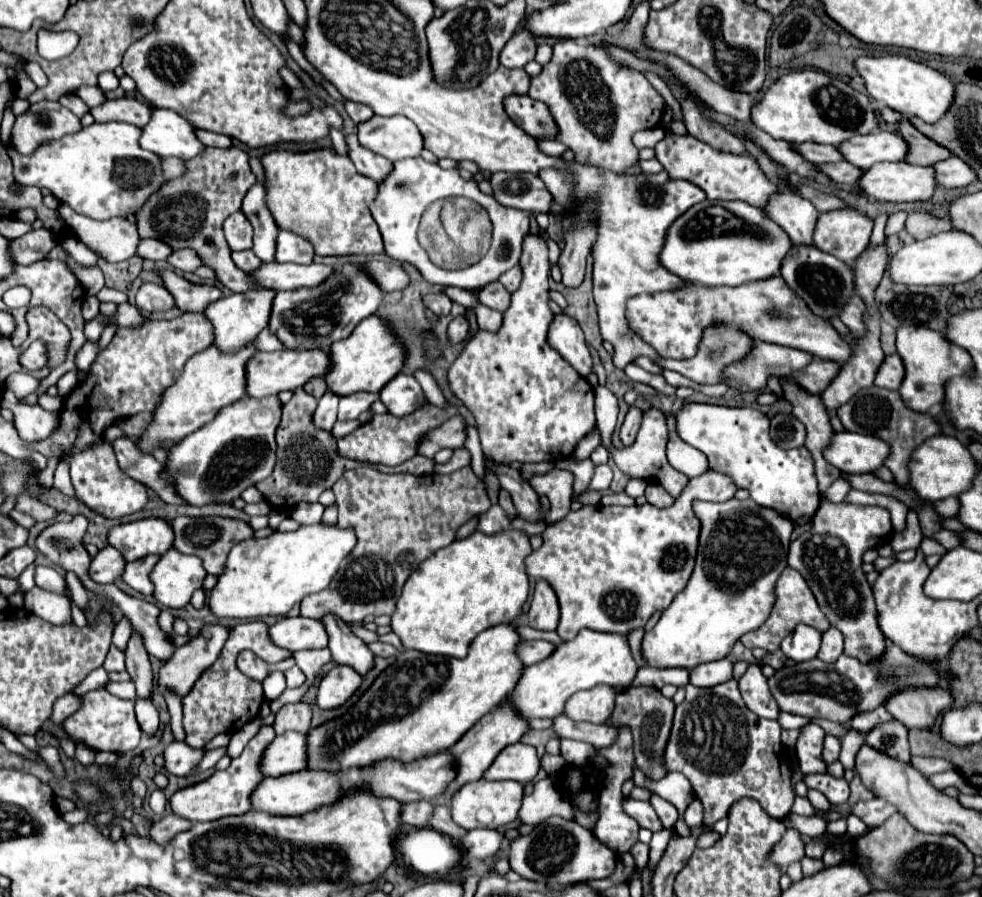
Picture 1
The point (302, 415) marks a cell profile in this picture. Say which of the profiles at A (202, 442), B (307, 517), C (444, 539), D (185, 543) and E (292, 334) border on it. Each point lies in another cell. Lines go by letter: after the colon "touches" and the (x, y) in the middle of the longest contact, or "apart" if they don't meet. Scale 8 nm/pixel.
A: touches (276, 448)
B: touches (301, 502)
C: touches (344, 472)
D: apart
E: apart

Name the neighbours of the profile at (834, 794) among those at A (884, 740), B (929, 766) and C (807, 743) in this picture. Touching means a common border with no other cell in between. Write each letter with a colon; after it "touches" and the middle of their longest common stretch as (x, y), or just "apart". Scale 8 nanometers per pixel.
A: apart
B: apart
C: touches (815, 773)

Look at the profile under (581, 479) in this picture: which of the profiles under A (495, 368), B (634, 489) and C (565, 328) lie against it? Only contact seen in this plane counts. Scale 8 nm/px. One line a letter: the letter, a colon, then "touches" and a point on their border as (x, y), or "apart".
A: touches (562, 459)
B: apart
C: apart

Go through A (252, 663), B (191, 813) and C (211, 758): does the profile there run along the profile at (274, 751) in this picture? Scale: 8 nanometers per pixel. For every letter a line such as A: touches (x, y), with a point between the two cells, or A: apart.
A: apart
B: touches (263, 756)
C: apart

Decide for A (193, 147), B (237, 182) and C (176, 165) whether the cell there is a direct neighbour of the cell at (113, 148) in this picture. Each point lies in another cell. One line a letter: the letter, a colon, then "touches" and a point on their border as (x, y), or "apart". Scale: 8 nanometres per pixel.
A: touches (145, 148)
B: touches (149, 196)
C: touches (161, 170)

